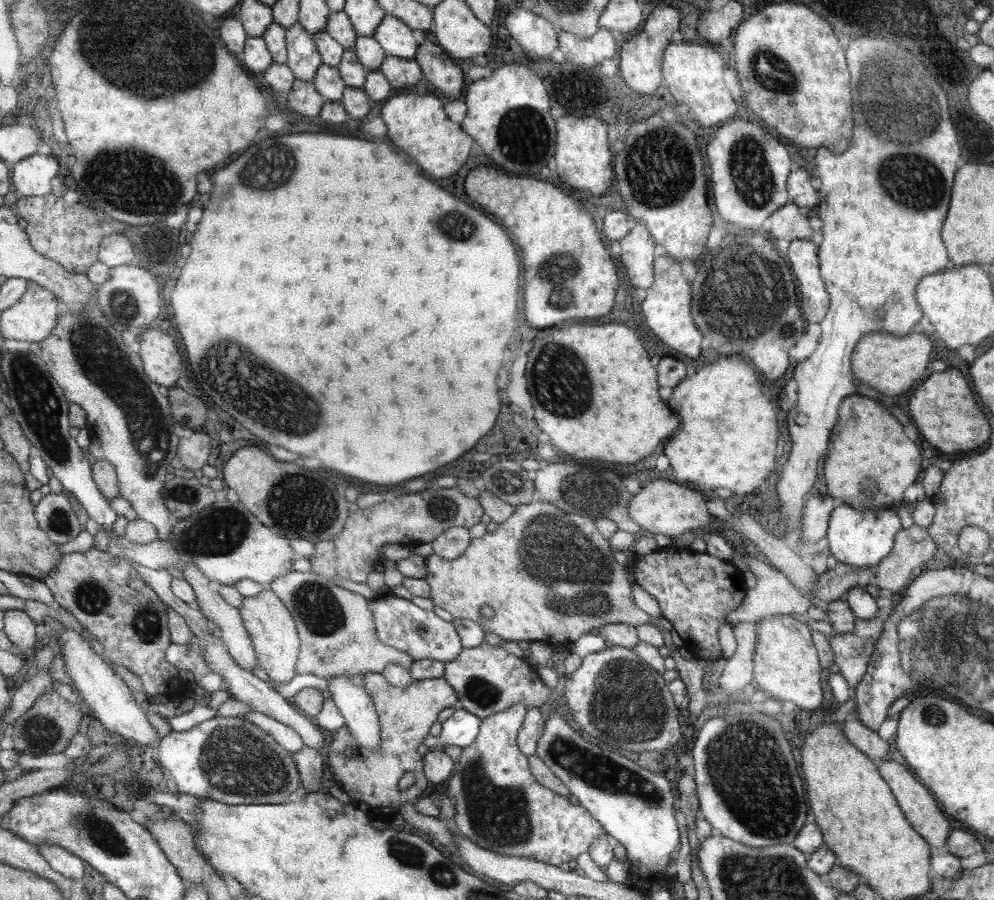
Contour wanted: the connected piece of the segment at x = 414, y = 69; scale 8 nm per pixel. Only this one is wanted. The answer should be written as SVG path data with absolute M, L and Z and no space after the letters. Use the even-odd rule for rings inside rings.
M386 55L378 69L392 85L392 88L416 84L423 76L419 64L414 60L406 60L397 56Z

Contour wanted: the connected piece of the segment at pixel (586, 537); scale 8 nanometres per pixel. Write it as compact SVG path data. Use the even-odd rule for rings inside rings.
M534 500L530 504L516 506L514 514L506 522L499 524L497 530L475 538L460 558L447 561L433 553L425 559L425 580L430 586L430 600L434 605L450 613L454 619L478 623L485 633L498 634L503 641L542 642L556 652L570 647L582 634L598 632L608 624L638 627L650 623L650 616L632 600L626 568L614 560L609 541L598 532L593 520L564 512L548 502ZM485 606L494 610L491 620L481 614Z

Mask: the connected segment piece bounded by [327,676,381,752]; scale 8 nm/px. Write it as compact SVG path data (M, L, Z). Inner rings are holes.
M346 676L328 678L328 690L351 736L362 748L380 748L380 720L372 697Z

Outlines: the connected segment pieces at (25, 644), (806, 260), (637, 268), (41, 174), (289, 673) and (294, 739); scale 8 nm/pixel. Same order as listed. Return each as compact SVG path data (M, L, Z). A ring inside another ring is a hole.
M8 610L6 614L5 630L15 645L15 653L23 653L39 648L38 624L22 610Z
M808 240L790 241L788 260L798 272L798 284L802 284L802 312L808 322L824 320L830 298L824 288L824 280L818 270L818 248Z
M638 224L631 230L624 240L619 241L622 246L622 264L628 272L628 278L634 286L648 290L653 282L653 262L656 256L657 242L648 234L644 224Z
M38 153L14 166L12 172L14 189L19 196L50 195L54 178L60 176L60 162Z
M266 587L259 596L243 598L240 609L246 630L252 637L257 654L257 666L266 670L268 678L276 684L286 684L296 676L301 641L292 614L286 609L280 598Z
M253 710L241 716L241 718L245 718L246 721L257 725L266 733L272 735L278 741L278 744L281 744L289 753L298 752L304 746L304 740L294 730L260 712Z

